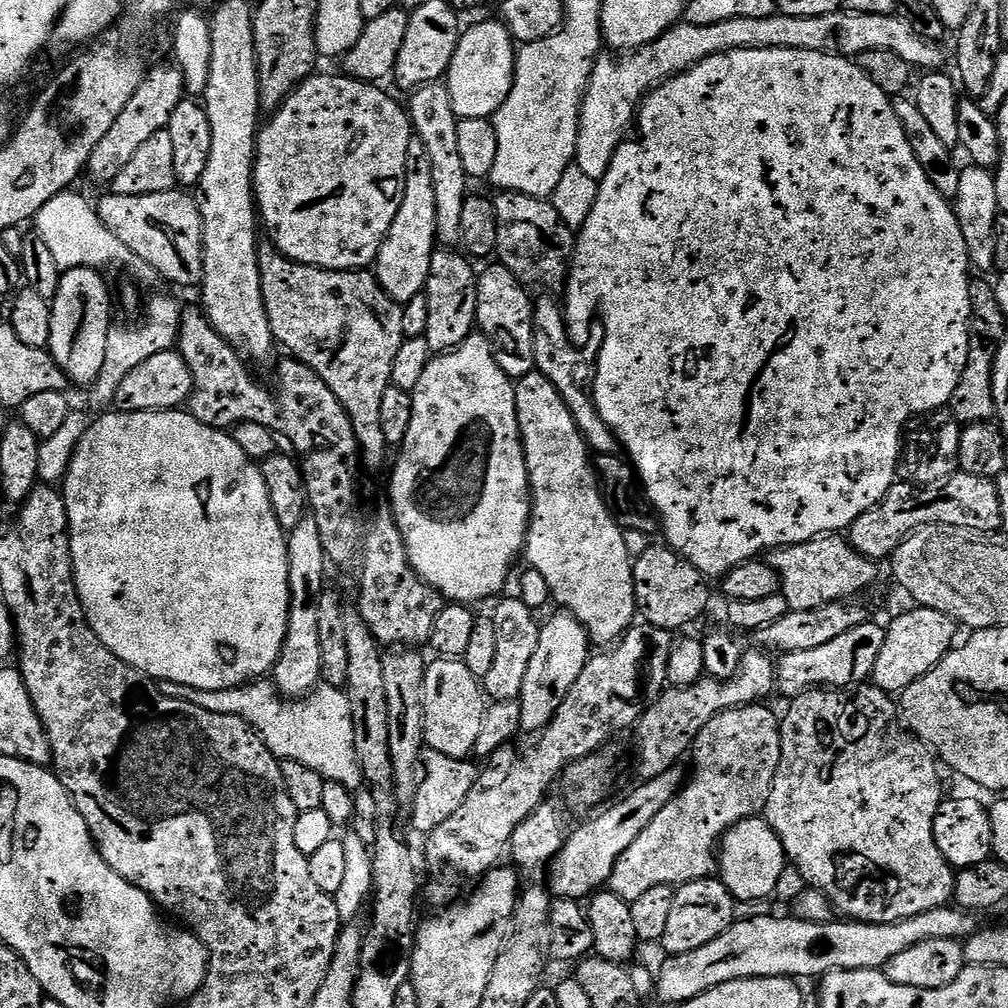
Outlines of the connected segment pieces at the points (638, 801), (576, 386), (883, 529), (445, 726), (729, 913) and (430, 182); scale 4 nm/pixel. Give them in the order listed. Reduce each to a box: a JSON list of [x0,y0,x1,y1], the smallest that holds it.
[[546,766,686,902],[532,294,617,457],[846,471,1002,562],[424,658,486,760],[659,878,737,956],[374,139,438,306]]

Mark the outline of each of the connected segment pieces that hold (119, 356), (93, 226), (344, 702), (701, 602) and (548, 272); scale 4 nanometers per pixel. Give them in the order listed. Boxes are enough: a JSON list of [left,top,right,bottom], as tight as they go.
[[88,296,184,416],[34,190,162,287],[164,678,361,790],[632,546,709,634],[494,192,577,290]]

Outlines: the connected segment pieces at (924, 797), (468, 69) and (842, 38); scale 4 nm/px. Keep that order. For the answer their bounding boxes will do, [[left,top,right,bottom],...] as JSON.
[[762,686,956,924],[446,18,517,120],[574,10,945,181]]

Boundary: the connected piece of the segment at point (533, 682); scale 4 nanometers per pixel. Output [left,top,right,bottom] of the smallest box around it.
[518,610,590,733]

